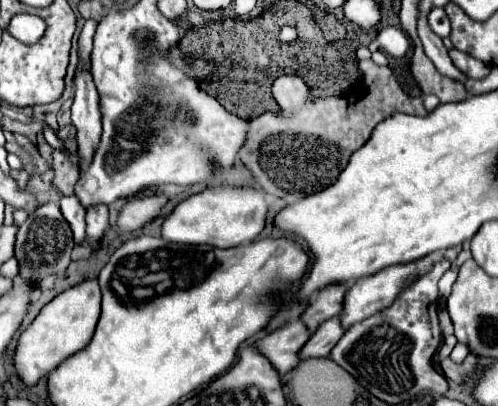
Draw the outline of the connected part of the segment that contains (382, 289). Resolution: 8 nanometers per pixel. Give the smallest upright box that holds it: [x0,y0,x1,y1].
[339,253,441,329]

